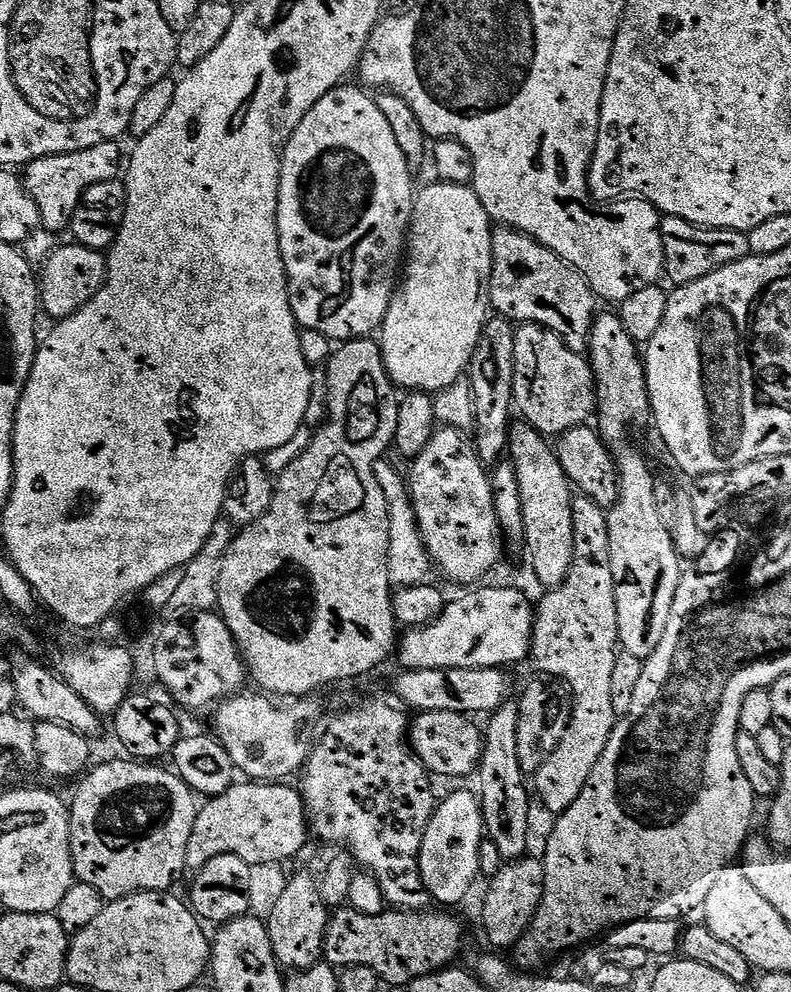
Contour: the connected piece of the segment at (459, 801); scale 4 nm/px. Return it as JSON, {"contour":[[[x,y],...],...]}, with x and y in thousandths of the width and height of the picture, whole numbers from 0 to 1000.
{"contour":[[[571,798],[563,806],[558,805],[552,809],[531,850],[531,884],[536,890],[536,898],[550,910],[551,907],[556,910],[552,912],[571,913],[566,911],[582,911],[590,905],[597,890],[607,883],[604,853],[612,846],[614,846],[612,822],[607,816],[606,805],[598,799],[595,802],[592,798]]]}

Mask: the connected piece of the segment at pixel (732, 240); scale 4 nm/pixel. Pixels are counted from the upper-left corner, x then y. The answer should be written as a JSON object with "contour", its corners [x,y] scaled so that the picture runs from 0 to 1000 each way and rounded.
{"contour":[[[839,218],[834,224],[834,239],[837,240],[837,252],[839,253],[839,273],[841,279],[846,278],[851,287],[858,288],[871,286],[903,272],[908,272],[919,266],[927,266],[934,262],[941,262],[948,256],[948,244],[946,235],[923,232],[922,230],[889,230],[881,226],[867,224],[856,218]]]}

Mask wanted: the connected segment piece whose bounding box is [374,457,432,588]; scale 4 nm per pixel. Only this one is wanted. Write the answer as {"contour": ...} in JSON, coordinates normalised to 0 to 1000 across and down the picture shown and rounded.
{"contour":[[[487,461],[474,464],[473,480],[483,491],[483,498],[488,501],[489,524],[493,526],[492,553],[489,554],[491,586],[501,593],[535,590],[542,584],[540,581],[544,575],[546,576],[546,568],[537,554],[537,548],[532,544],[515,485],[509,477],[504,477],[489,464]]]}

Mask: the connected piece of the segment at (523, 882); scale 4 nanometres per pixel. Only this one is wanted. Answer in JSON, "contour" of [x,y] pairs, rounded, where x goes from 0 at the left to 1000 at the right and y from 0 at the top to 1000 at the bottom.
{"contour":[[[659,865],[638,870],[628,883],[616,888],[617,900],[612,903],[612,940],[623,957],[646,957],[665,936],[673,932],[680,913],[688,904],[688,873],[681,866]]]}

